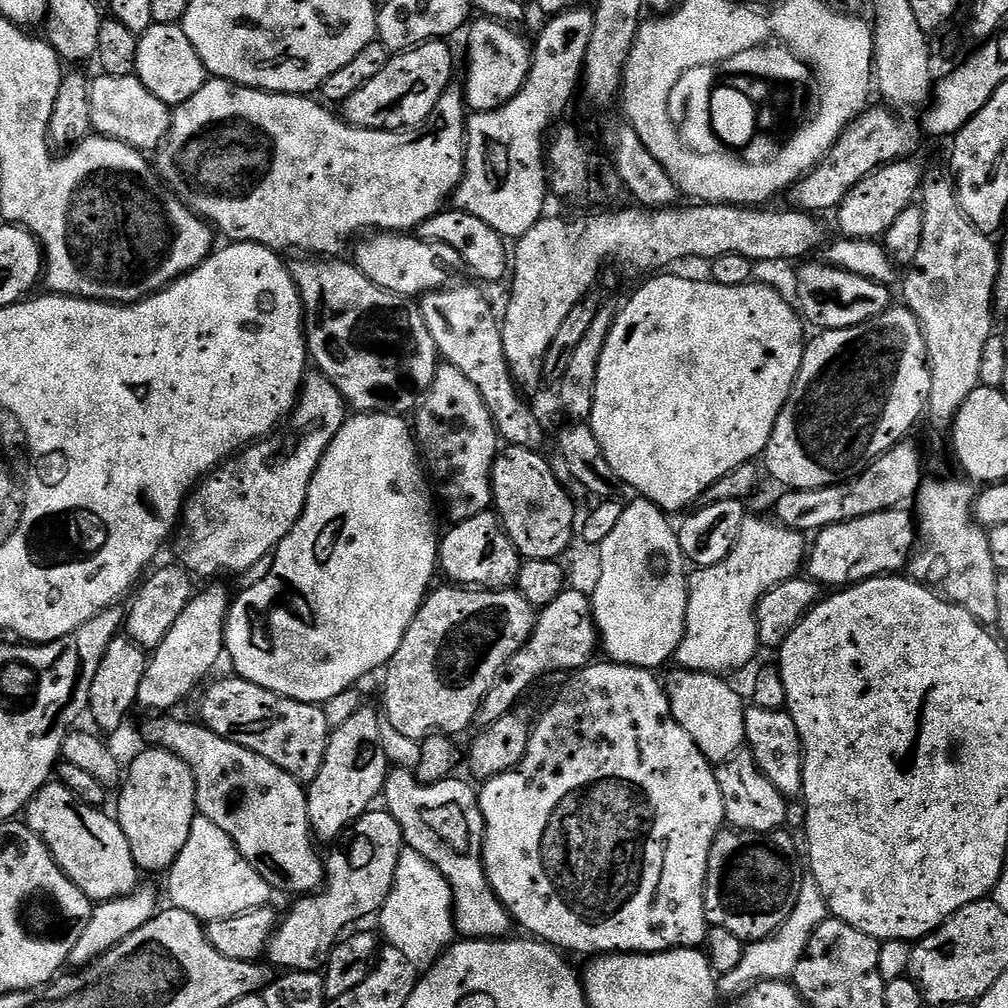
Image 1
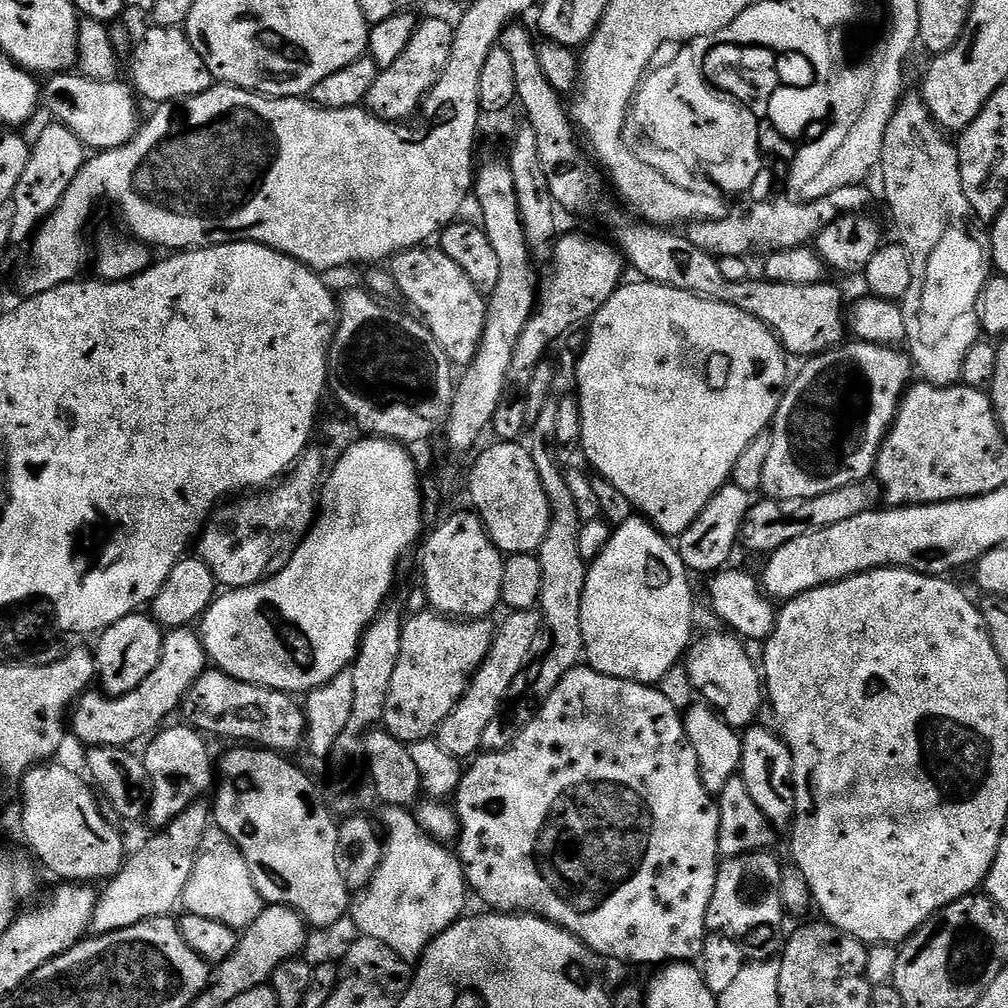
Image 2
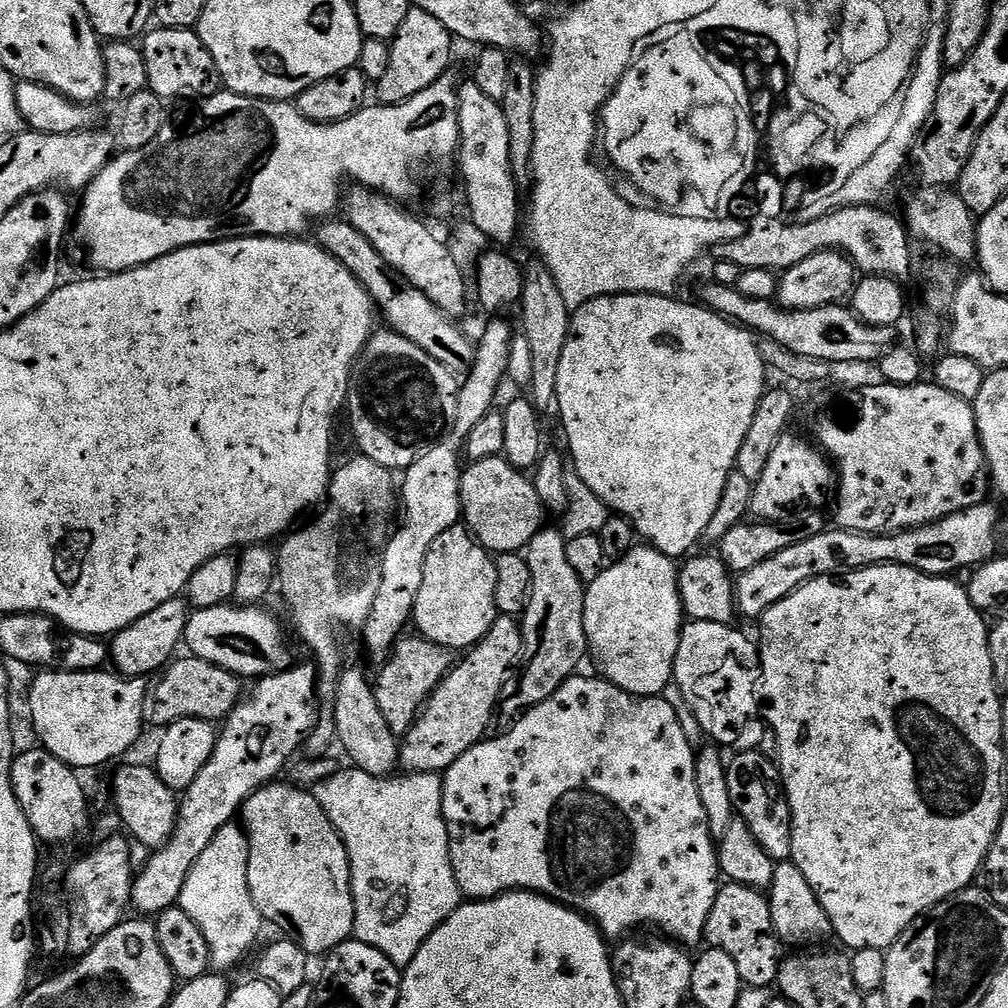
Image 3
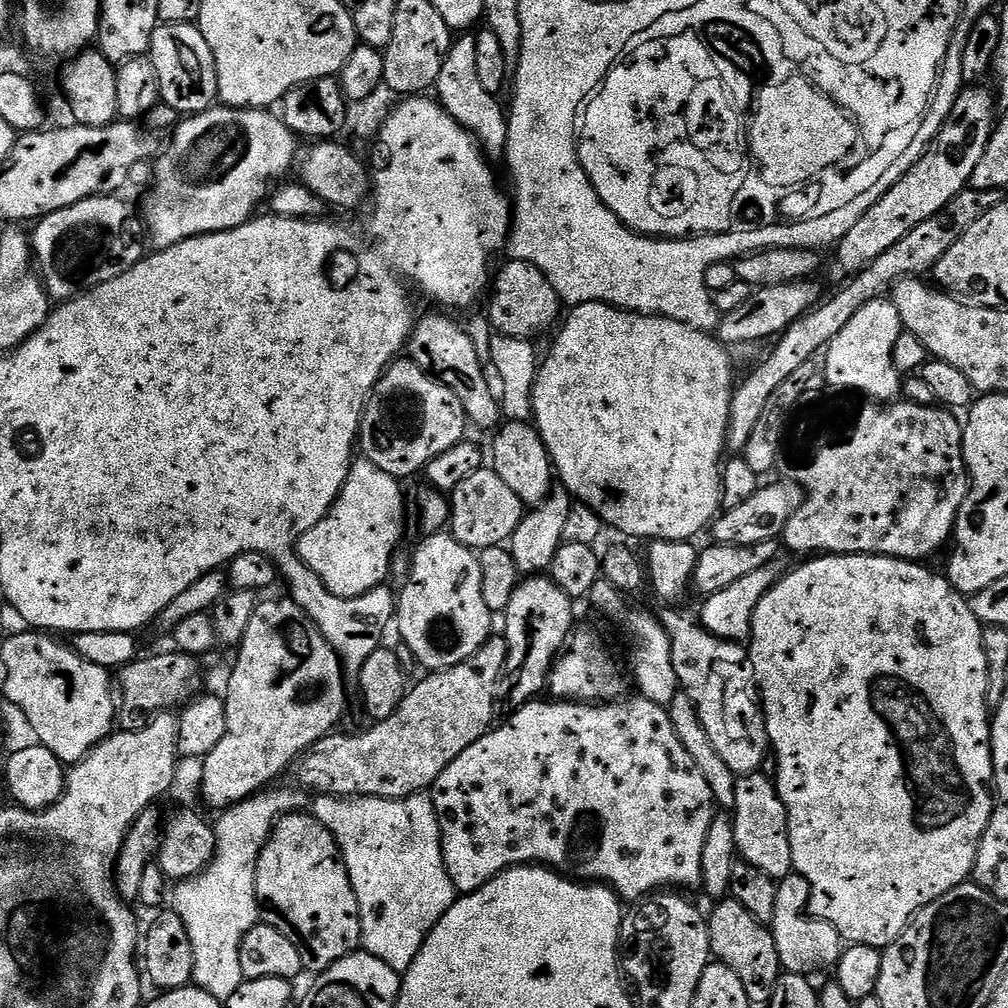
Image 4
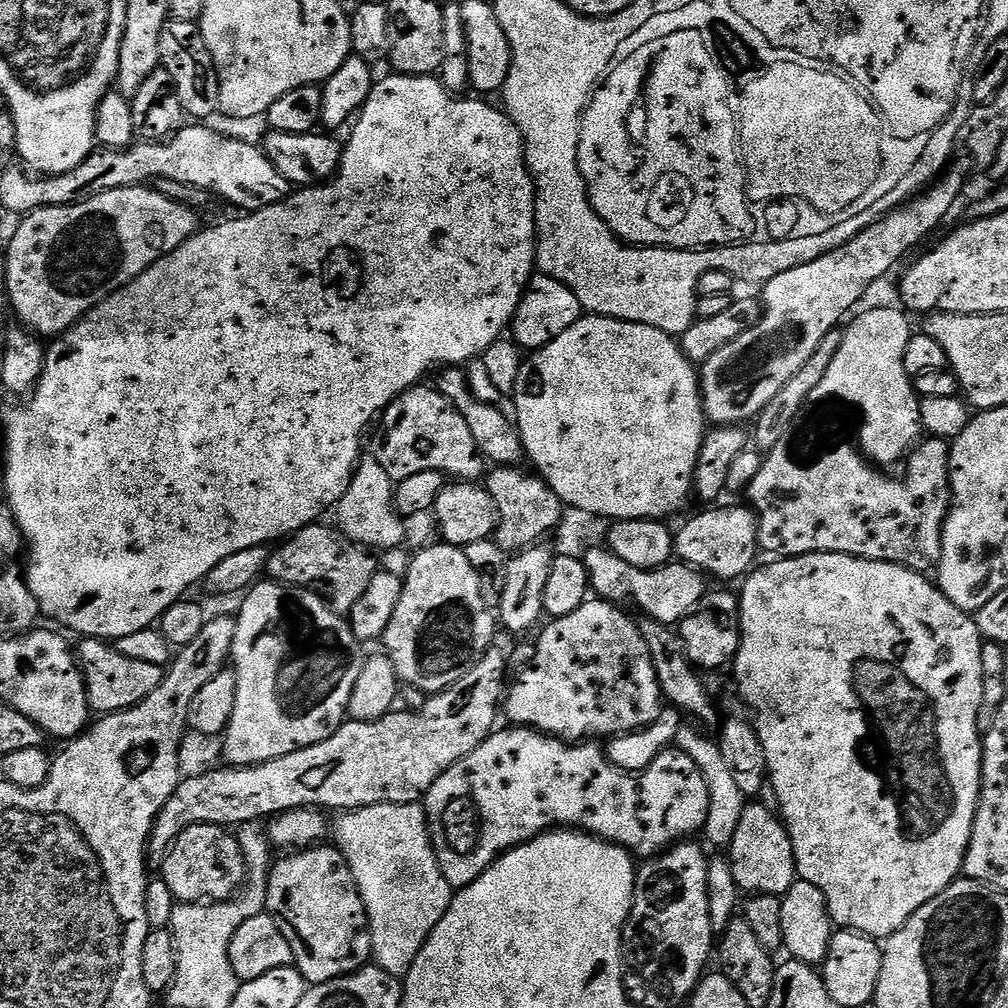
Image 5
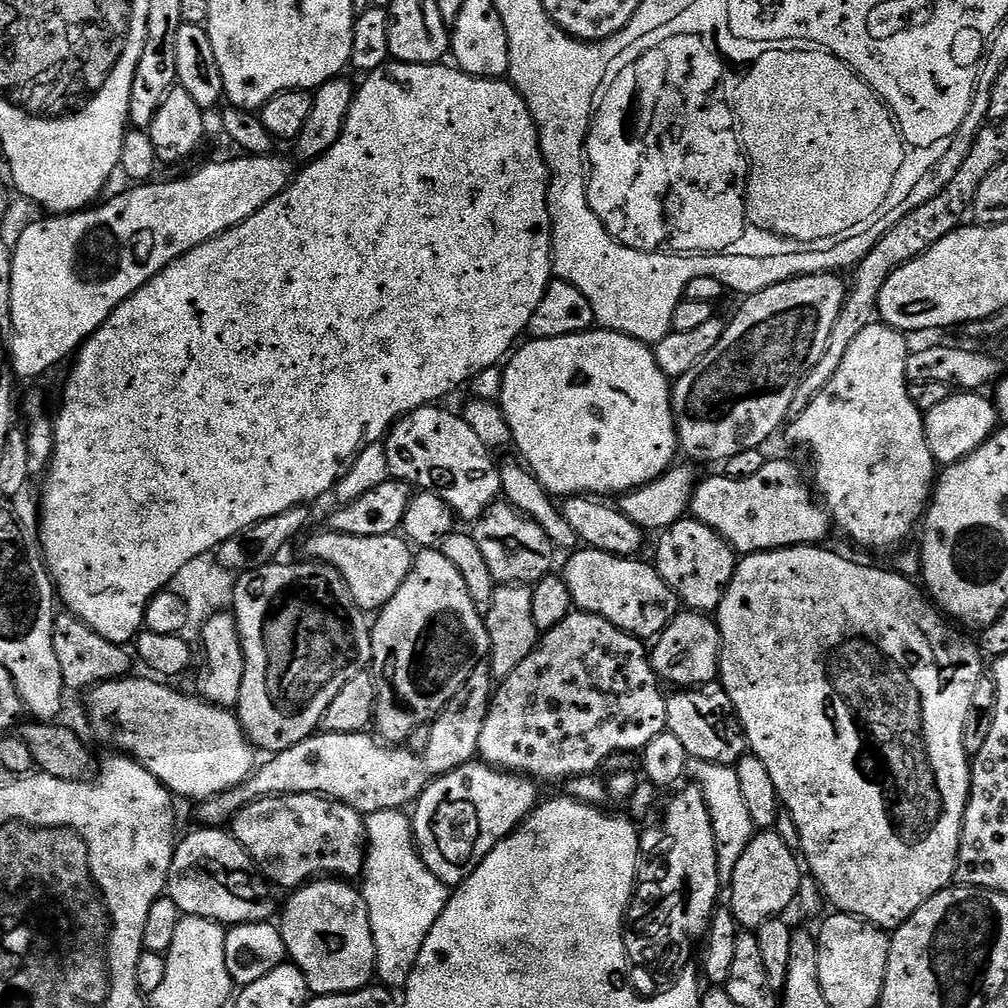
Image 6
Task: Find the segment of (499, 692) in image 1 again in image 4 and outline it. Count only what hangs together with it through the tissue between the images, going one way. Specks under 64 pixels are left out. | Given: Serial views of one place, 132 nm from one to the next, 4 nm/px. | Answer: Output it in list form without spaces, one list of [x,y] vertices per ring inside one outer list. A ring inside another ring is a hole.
[[[493,635],[466,662],[441,672],[428,672],[425,680],[409,687],[404,699],[390,714],[390,718],[373,723],[365,732],[356,732],[353,736],[336,736],[329,734],[312,745],[304,753],[300,764],[300,780],[309,793],[321,796],[377,796],[401,800],[431,789],[438,774],[462,754],[462,750],[470,750],[478,738],[482,738],[494,724],[496,716],[496,690],[500,687],[500,678],[504,675],[504,667],[508,661],[508,642],[503,635]]]

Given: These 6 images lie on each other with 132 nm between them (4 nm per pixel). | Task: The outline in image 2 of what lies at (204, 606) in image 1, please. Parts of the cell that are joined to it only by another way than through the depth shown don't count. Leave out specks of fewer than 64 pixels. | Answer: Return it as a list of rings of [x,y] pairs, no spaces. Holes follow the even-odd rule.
[[[191,627],[171,629],[165,635],[158,666],[134,690],[114,697],[89,690],[76,701],[70,712],[71,735],[73,732],[84,746],[122,749],[132,746],[135,740],[151,737],[165,723],[163,720],[183,705],[184,695],[209,664],[204,642]]]

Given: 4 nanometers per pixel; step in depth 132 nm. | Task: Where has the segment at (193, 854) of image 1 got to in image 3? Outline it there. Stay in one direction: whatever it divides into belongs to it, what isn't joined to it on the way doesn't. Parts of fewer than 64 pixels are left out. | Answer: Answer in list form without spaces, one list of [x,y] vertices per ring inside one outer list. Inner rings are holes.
[[[239,823],[222,826],[222,830],[214,834],[210,846],[202,850],[198,862],[194,862],[190,874],[186,874],[186,886],[182,886],[178,906],[186,910],[186,914],[198,922],[198,930],[206,934],[210,962],[217,973],[227,973],[227,968],[234,967],[252,947],[257,947],[262,921],[250,894],[248,837]]]

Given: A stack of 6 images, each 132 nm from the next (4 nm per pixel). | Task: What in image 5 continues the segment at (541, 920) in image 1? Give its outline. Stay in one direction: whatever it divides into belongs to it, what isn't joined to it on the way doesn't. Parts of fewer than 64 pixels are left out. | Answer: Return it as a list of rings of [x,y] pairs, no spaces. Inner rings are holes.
[[[507,727],[493,731],[473,752],[466,754],[464,760],[443,772],[422,801],[428,815],[432,849],[436,851],[442,874],[452,889],[470,886],[470,882],[477,880],[499,856],[519,844],[527,844],[553,826],[611,840],[636,858],[659,856],[661,852],[695,837],[692,835],[703,829],[710,810],[706,778],[702,778],[702,770],[694,758],[675,747],[665,749],[647,769],[633,774],[616,768],[599,743],[575,744],[537,732],[534,728]]]

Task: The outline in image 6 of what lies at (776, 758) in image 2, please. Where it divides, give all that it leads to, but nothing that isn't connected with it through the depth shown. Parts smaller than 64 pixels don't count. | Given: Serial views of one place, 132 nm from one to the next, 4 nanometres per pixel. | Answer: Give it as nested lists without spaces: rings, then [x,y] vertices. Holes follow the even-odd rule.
[[[774,830],[757,831],[732,871],[732,917],[744,930],[758,930],[766,922],[783,917],[784,911],[797,903],[801,879],[802,864],[797,853]]]

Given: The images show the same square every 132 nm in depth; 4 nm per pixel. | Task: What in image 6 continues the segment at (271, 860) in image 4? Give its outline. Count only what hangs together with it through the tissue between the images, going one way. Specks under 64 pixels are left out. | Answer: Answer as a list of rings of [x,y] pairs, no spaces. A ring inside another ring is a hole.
[[[321,878],[303,884],[289,896],[292,897],[285,908],[283,905],[278,927],[291,963],[300,968],[306,978],[309,993],[312,996],[337,996],[369,987],[376,976],[376,947],[370,926],[370,910],[364,901],[363,891],[346,880]]]

